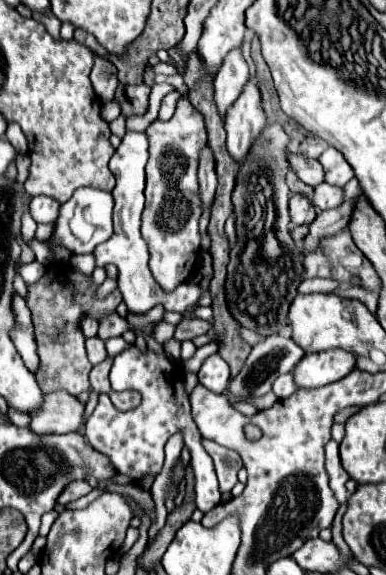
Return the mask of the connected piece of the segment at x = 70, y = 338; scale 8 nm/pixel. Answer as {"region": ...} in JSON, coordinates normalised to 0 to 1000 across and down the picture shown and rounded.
{"region":[[[176,459],[124,463],[119,477],[93,494],[67,494],[67,501],[73,501],[67,529],[83,543],[88,588],[104,619],[104,643],[93,647],[104,678],[114,685],[171,678],[192,689],[202,689],[218,678],[233,678],[228,647],[238,643],[238,633],[223,623],[218,581],[207,560],[223,550],[259,557],[264,550],[290,546],[301,532],[316,525],[311,504],[285,508],[275,518],[254,518],[238,480],[223,480]]]}

